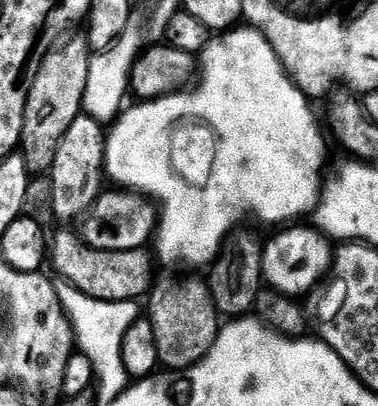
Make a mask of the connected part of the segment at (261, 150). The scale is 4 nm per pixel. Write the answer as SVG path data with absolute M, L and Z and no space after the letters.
M251 27L243 28L237 28L227 35L217 36L220 37L217 41L216 38L209 40L207 47L199 53L198 61L200 61L200 69L204 73L252 73L252 85L243 85L236 77L204 77L200 81L200 86L193 93L174 91L169 95L159 96L155 100L136 103L138 105L134 106L133 109L125 108L115 118L117 121L116 126L112 129L112 134L109 132L106 137L104 165L106 166L107 176L109 173L120 184L117 186L128 191L135 191L137 194L158 203L158 232L154 237L154 249L159 260L164 260L168 265L211 266L220 256L221 249L229 234L237 228L235 225L243 217L257 217L258 220L265 221L268 225L281 224L280 226L283 226L285 223L295 222L292 220L295 217L302 216L303 213L311 214L316 208L317 201L320 200L322 192L322 180L320 181L320 137L316 134L315 123L312 122L312 109L308 106L311 105L309 98L305 97L293 85L291 78L286 76L284 70L280 68L280 61L277 60L276 53L273 52L268 41L256 29Z

